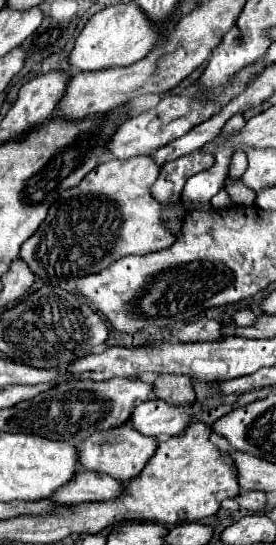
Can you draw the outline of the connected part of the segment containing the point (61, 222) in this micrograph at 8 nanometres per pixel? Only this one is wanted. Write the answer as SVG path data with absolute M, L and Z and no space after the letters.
M147 155L129 161L111 159L95 167L77 187L55 199L39 231L23 243L19 259L27 263L35 277L59 285L71 277L103 271L125 255L147 255L171 247L175 237L163 229L159 219L163 205L149 193L159 169Z

